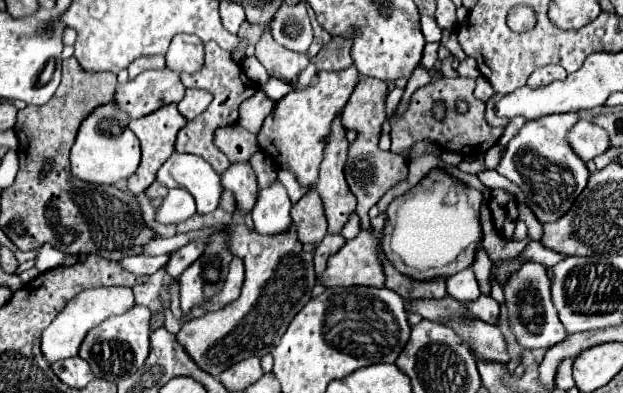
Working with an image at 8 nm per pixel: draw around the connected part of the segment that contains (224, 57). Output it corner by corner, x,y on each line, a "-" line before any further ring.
207,42
205,44
205,62
203,68
195,74
181,74
181,80
187,88
203,88
207,92
213,94
213,102
207,106
205,112
201,112
195,120
187,122
179,134
177,134
177,144
175,150
177,152
187,152
187,154
197,154
201,158
205,158
219,174
231,164
227,160
227,156
213,144
213,134
217,128
227,126
227,124
235,124
237,116
239,116
239,104
243,100
247,100
249,96
255,94
255,82
249,80
243,72
243,68
231,58
229,52
223,52
215,42

